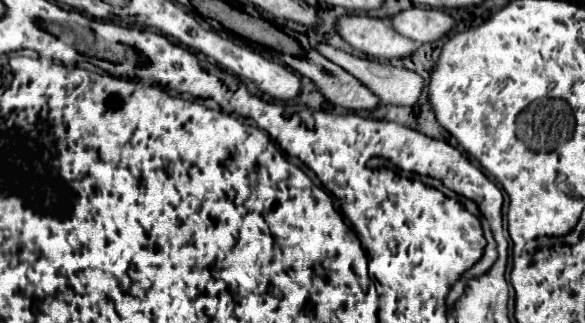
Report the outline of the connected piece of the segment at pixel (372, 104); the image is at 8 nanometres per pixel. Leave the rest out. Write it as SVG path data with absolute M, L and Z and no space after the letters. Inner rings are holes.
M310 50L310 60L286 54L276 56L298 74L310 78L318 86L318 90L336 106L342 106L346 110L372 110L380 104L380 100L376 100L376 96L372 96L372 92L368 92L364 84L360 84L340 66L324 60L316 50Z

